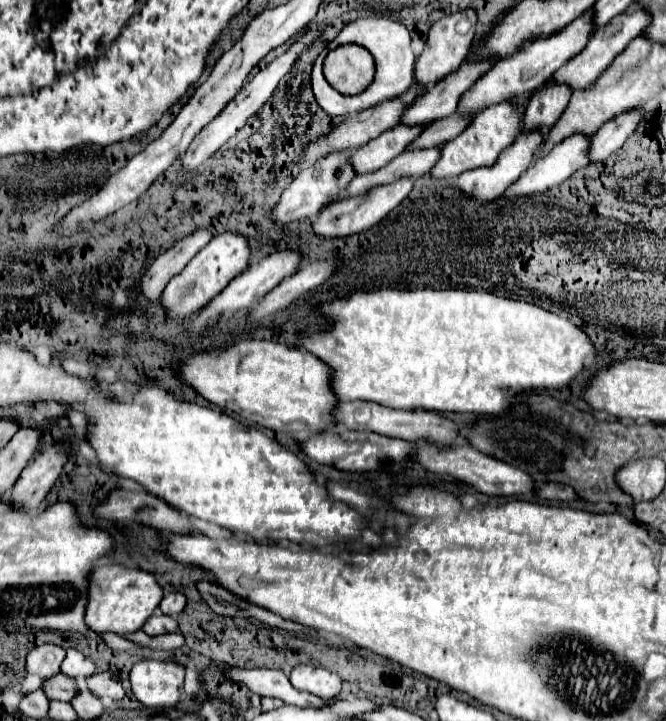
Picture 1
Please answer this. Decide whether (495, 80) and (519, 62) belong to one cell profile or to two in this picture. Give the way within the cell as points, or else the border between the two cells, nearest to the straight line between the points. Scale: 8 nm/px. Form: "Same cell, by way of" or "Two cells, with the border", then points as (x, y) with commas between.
Same cell, by way of (506, 72)

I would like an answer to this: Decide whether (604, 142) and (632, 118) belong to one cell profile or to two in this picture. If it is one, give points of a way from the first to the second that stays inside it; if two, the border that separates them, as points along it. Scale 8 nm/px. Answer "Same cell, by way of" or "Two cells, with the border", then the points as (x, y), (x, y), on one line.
Same cell, by way of (606, 144)

